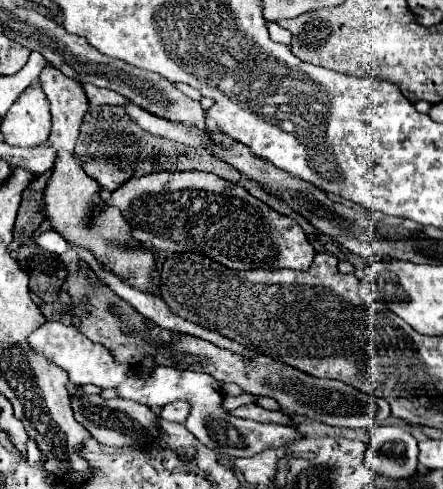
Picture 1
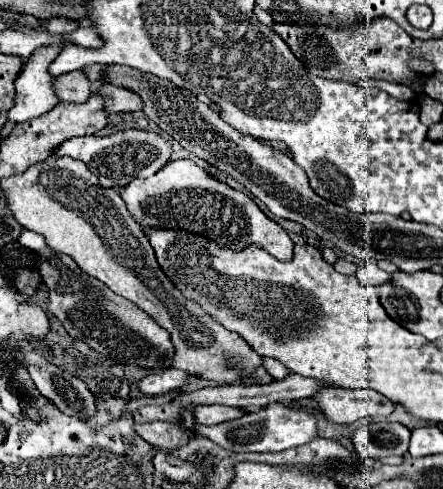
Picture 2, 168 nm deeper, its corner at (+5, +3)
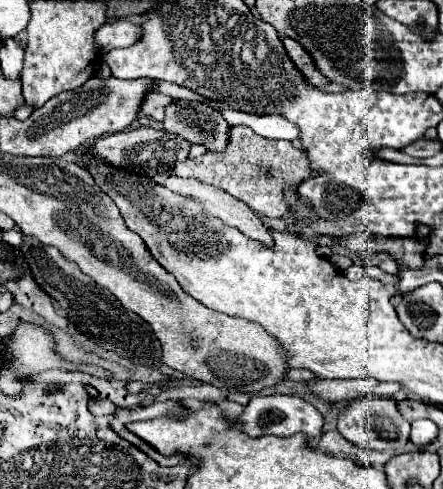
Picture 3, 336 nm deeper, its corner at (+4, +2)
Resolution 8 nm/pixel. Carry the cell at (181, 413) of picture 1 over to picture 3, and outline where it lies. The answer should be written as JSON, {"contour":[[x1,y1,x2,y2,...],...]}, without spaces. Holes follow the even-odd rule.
{"contour":[[374,378,316,380,316,382,308,382,308,386,322,400,348,400,352,396,368,396,368,392,393,395,401,389,401,386,397,383,382,384]]}

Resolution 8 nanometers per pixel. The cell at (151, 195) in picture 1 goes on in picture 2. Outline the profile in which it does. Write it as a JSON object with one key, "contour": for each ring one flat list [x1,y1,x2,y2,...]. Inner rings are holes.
{"contour":[[171,161,147,179,133,179,121,189,119,195,127,203,131,217,141,227,189,229,191,233,203,235,219,247,227,247,231,251,243,251,249,245,257,245,279,261,291,261,293,257,295,243,281,225,271,221,251,197,229,187,227,183,221,183,193,161]]}

